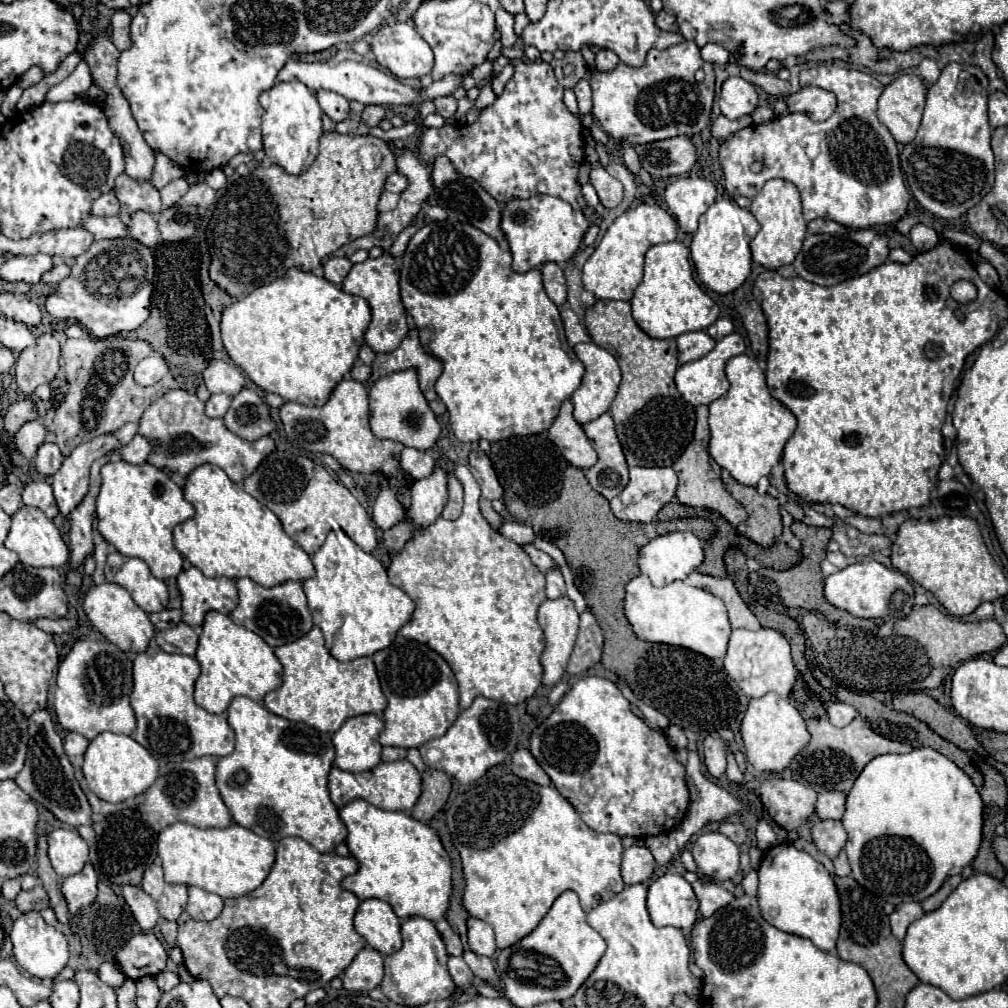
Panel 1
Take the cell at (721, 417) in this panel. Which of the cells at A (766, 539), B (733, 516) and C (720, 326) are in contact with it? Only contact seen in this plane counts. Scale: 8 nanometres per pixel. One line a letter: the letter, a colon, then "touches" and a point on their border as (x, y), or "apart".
A: touches (737, 480)
B: touches (709, 440)
C: apart

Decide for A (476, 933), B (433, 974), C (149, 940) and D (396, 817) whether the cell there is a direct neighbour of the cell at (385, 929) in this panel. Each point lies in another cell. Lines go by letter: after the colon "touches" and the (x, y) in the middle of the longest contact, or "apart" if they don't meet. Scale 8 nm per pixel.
A: apart
B: touches (401, 941)
C: apart
D: touches (387, 905)

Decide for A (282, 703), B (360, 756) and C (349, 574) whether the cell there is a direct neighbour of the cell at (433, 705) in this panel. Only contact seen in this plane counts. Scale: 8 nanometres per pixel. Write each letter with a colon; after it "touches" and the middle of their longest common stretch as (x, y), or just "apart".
A: touches (380, 685)
B: touches (380, 731)
C: touches (385, 646)

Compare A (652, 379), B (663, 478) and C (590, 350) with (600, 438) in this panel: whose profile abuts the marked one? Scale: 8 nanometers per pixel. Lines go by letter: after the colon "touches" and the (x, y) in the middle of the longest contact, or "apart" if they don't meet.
A: touches (618, 439)
B: touches (624, 487)
C: touches (594, 418)

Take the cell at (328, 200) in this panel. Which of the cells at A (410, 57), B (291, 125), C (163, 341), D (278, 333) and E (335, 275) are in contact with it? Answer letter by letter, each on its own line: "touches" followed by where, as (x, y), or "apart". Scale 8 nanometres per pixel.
A: apart
B: touches (306, 169)
C: touches (210, 275)
D: touches (274, 280)
E: touches (325, 258)

